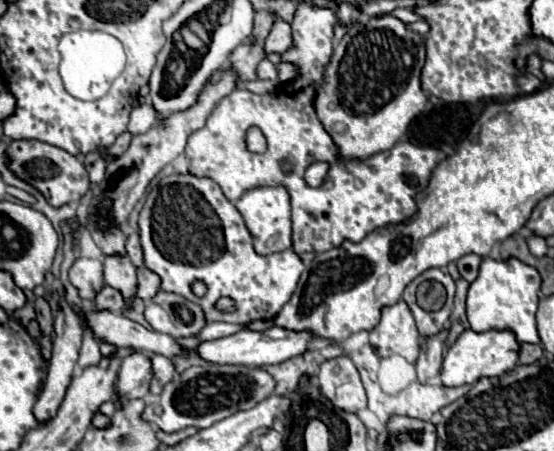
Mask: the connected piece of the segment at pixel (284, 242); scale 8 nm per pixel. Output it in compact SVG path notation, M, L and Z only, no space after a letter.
M282 186L276 188L254 188L248 190L238 202L236 202L238 212L244 218L244 224L248 232L254 238L254 248L258 254L268 256L274 252L288 250L290 244L290 198L288 192Z

